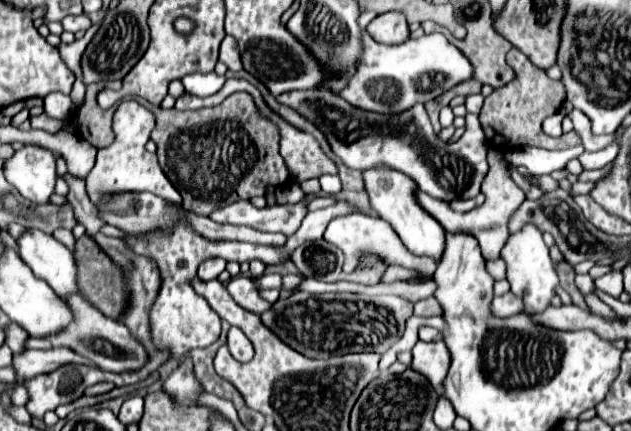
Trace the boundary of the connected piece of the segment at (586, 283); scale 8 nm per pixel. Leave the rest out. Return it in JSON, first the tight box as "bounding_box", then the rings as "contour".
{"bounding_box":[576,274,594,296],"contour":[[[576,274],[576,286],[578,286],[578,290],[586,296],[586,294],[592,294],[594,292],[594,280],[590,278],[590,274]]]}

